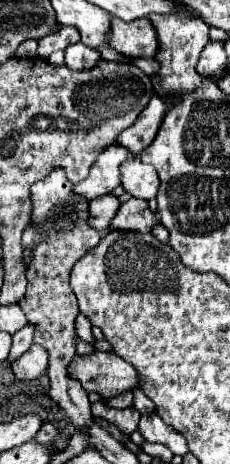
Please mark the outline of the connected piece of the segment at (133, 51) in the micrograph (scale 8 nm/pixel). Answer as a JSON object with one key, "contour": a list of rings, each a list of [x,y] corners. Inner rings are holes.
{"contour":[[[120,18],[110,20],[110,48],[114,48],[122,56],[132,58],[152,58],[158,50],[156,30],[148,18],[138,18],[132,22],[124,22]]]}

